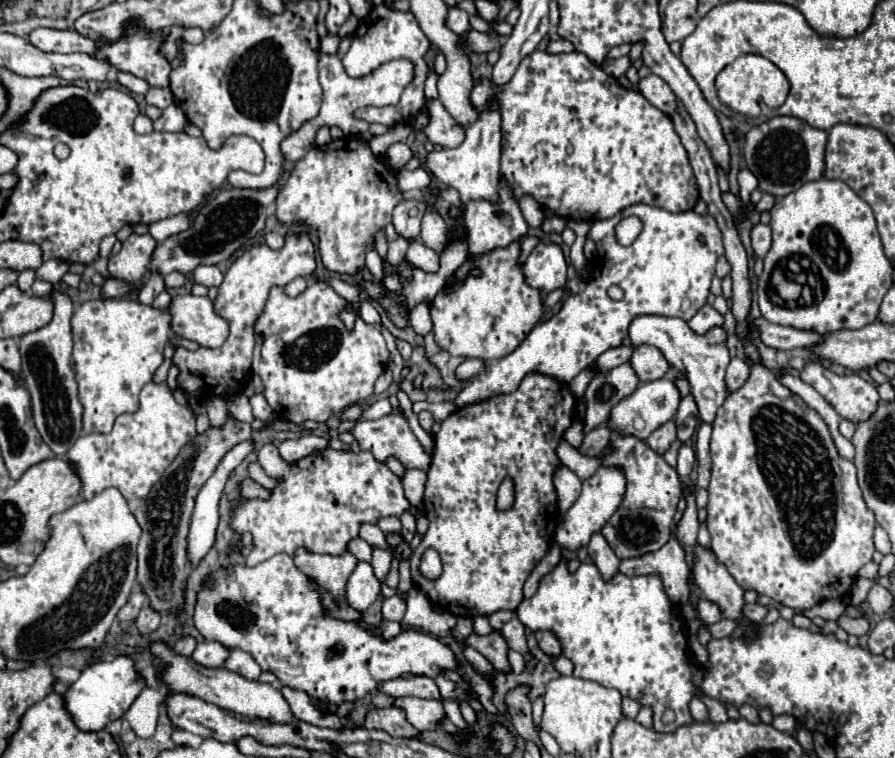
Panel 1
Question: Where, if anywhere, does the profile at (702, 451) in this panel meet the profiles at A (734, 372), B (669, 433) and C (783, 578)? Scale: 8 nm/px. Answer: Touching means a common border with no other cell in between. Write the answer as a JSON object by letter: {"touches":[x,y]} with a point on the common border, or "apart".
{"A":"apart","B":"apart","C":{"touches":[710,455]}}

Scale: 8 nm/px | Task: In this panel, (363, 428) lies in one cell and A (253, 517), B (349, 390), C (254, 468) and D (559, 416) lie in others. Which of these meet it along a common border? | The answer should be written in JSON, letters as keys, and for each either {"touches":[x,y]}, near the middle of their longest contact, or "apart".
{"A":{"touches":[372,454]},"B":"apart","C":"apart","D":{"touches":[430,463]}}

